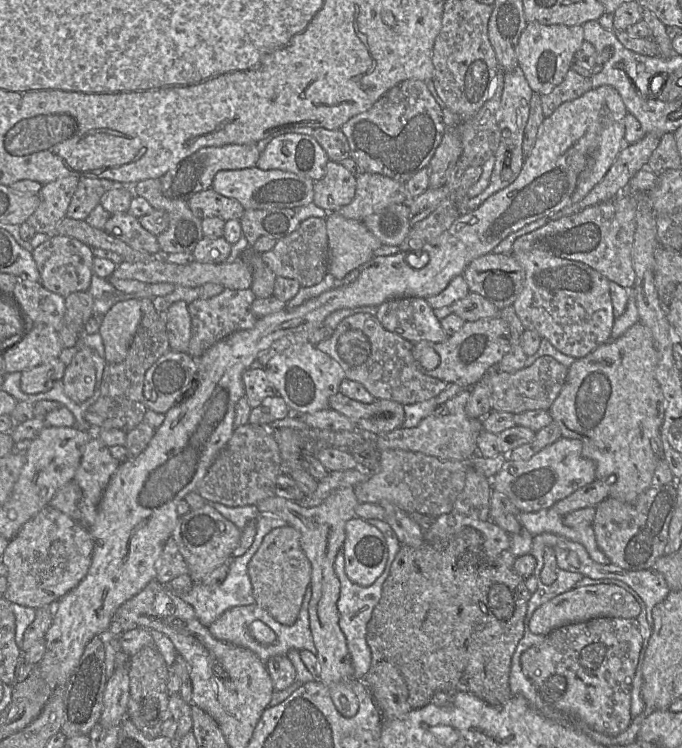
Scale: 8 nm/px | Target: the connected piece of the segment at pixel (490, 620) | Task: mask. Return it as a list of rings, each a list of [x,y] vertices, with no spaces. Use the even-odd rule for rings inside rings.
[[[452,539],[444,550],[435,550],[424,543],[419,548],[402,545],[397,553],[389,575],[383,583],[381,598],[373,609],[366,627],[366,642],[371,651],[371,664],[363,681],[378,707],[382,719],[404,717],[412,710],[422,708],[430,702],[448,699],[448,695],[445,696],[447,692],[467,692],[490,706],[501,706],[512,696],[509,687],[511,658],[524,634],[524,620],[532,594],[526,587],[525,579],[512,568],[511,558],[506,556],[496,559],[486,558],[482,551],[477,551],[478,545],[476,543],[475,548],[472,548]]]

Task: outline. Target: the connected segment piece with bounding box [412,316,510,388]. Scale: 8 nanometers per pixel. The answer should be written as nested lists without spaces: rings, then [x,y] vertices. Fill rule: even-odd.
[[[499,316],[465,322],[461,329],[449,336],[444,342],[433,343],[420,341],[413,344],[412,355],[416,367],[427,376],[440,379],[448,384],[457,384],[464,388],[472,388],[483,376],[496,368],[503,356],[510,350],[510,329]],[[421,349],[433,349],[440,357],[440,362],[433,370],[424,370],[418,363]]]

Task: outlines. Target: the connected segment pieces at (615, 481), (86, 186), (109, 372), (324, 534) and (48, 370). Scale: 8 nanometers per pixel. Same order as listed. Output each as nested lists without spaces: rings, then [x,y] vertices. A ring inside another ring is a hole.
[[[641,322],[632,325],[616,340],[600,345],[568,368],[562,390],[548,410],[559,426],[563,438],[577,439],[583,444],[582,455],[596,464],[596,480],[611,482],[608,497],[622,502],[634,501],[652,486],[658,461],[663,458],[661,426],[664,420],[665,399],[655,379],[658,353],[650,330]]]
[[[80,178],[66,216],[76,220],[86,220],[107,191],[122,186],[125,185],[108,179]]]
[[[153,298],[141,299],[142,318],[125,359],[120,363],[105,363],[100,396],[85,413],[85,420],[92,430],[116,428],[128,433],[143,422],[148,409],[143,395],[145,374],[161,356],[171,350],[165,318],[154,308]]]
[[[353,487],[338,489],[323,503],[310,508],[302,507],[298,502],[276,495],[256,504],[259,514],[278,517],[300,533],[301,548],[311,564],[310,586],[312,595],[308,614],[319,667],[317,679],[327,687],[335,708],[344,717],[352,717],[356,714],[358,701],[348,684],[349,679],[355,678],[354,668],[346,638],[339,627],[337,601],[340,583],[334,571],[334,561],[337,553],[342,550],[345,541],[346,523],[355,517],[355,508],[358,504]]]
[[[60,358],[21,372],[20,389],[26,394],[49,391],[57,381],[62,380],[66,365]]]

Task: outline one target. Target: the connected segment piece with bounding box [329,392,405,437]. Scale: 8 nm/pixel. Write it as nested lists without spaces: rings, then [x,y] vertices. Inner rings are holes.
[[[340,392],[329,398],[329,408],[348,417],[363,434],[376,437],[402,427],[405,419],[402,404],[375,400],[370,404],[350,399]]]

